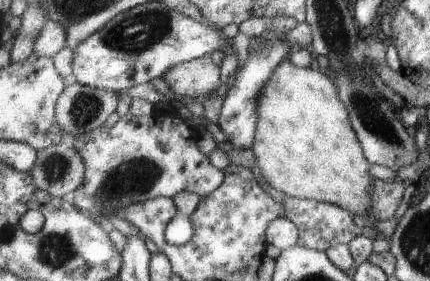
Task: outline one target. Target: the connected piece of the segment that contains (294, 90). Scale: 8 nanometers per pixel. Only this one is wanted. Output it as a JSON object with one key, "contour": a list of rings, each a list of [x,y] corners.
{"contour":[[[288,55],[264,87],[260,99],[258,133],[252,151],[265,180],[287,197],[336,203],[340,207],[346,207],[354,215],[364,215],[366,219],[376,220],[372,195],[372,185],[376,179],[372,175],[373,163],[370,163],[364,151],[364,145],[352,123],[350,111],[340,99],[340,89],[331,72],[314,67],[298,67],[294,65],[291,55]]]}

